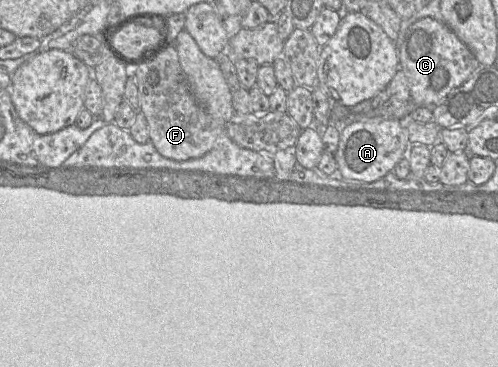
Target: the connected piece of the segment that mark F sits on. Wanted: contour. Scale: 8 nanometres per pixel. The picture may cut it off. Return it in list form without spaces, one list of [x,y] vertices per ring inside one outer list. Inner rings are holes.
[[[165,41],[164,44],[160,47],[160,49],[151,57],[151,59],[139,65],[134,72],[135,72],[135,82],[137,84],[138,91],[139,91],[139,103],[140,103],[139,111],[141,111],[144,114],[148,122],[149,138],[150,138],[149,140],[151,140],[151,142],[153,143],[153,145],[155,146],[155,148],[158,150],[160,154],[162,154],[165,157],[175,159],[175,160],[187,160],[187,159],[197,158],[197,157],[200,157],[206,154],[208,151],[210,151],[214,147],[219,136],[221,136],[222,134],[226,134],[225,132],[226,125],[222,124],[222,120],[218,120],[214,116],[212,116],[195,99],[190,89],[190,86],[188,84],[188,81],[186,79],[186,76],[181,69],[178,53],[174,45],[171,44],[170,41]]]

